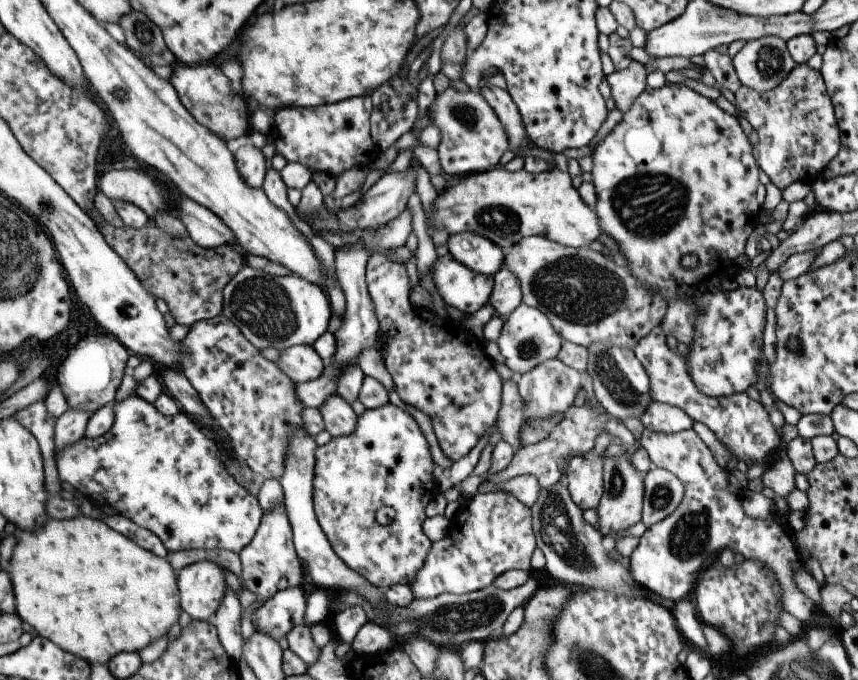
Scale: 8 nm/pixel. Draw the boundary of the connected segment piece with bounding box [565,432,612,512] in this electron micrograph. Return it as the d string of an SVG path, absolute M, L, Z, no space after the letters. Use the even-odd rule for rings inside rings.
M599 432L590 452L569 459L565 472L567 491L582 512L596 509L603 495L602 457L611 440L610 434Z

